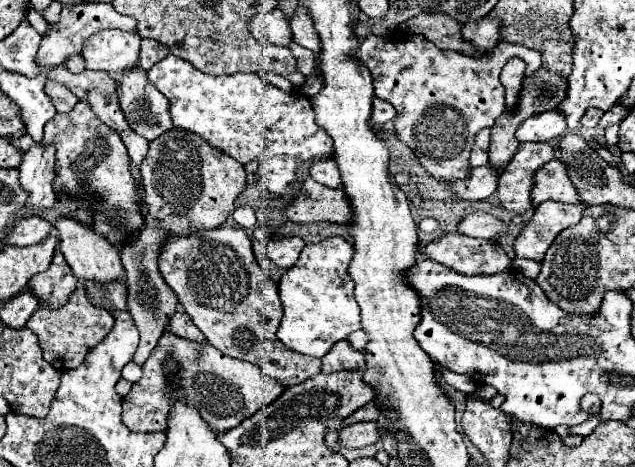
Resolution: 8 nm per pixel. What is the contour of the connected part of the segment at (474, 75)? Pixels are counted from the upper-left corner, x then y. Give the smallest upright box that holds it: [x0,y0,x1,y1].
[356,17,542,181]

